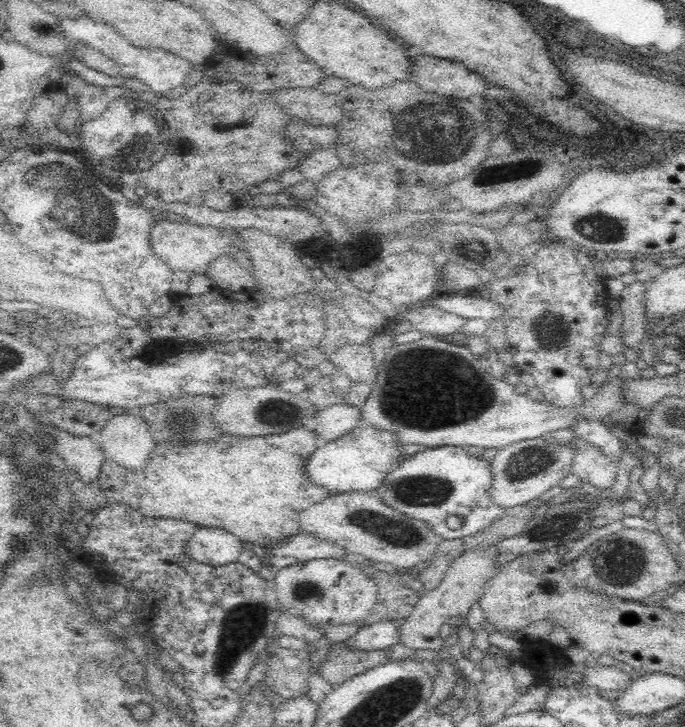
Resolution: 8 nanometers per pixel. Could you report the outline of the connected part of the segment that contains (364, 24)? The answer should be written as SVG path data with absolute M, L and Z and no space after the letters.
M316 2L310 16L300 22L294 28L294 38L296 46L310 59L316 63L327 76L338 76L344 78L342 82L364 82L368 90L378 90L384 86L390 86L392 82L404 82L410 78L410 68L412 68L412 56L406 52L398 50L402 48L394 40L390 40L386 34L378 32L362 14L348 10L340 4L334 2Z

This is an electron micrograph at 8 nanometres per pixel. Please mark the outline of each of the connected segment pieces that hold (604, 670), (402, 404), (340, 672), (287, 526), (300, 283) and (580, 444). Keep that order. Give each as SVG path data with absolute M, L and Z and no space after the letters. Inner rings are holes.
M595 665L593 668L586 667L583 676L587 684L604 693L628 689L637 675L622 672L616 665Z
M422 338L422 340L418 340L418 342L412 342L411 344L394 344L390 350L387 352L386 356L379 360L378 371L376 377L374 378L374 382L372 384L372 392L370 396L368 396L365 404L361 407L362 412L362 422L366 420L366 424L368 426L370 424L374 424L376 428L382 428L382 430L390 431L398 437L398 441L406 444L424 444L427 448L430 446L448 446L456 445L456 446L480 446L482 448L490 447L490 448L502 448L506 446L506 444L510 444L511 442L516 442L519 440L526 440L527 438L541 437L543 434L547 432L552 432L552 430L560 430L564 428L570 428L574 426L574 424L578 424L578 422L582 422L582 420L598 420L610 423L610 419L612 418L612 412L618 412L622 410L622 408L629 408L630 404L628 399L624 397L624 384L626 382L632 382L632 380L640 380L642 375L640 375L640 369L637 367L636 362L626 361L624 364L624 370L620 371L620 375L618 377L608 377L602 384L596 386L595 395L587 400L583 400L579 405L574 405L571 407L559 407L553 404L550 404L548 401L536 401L533 400L528 395L521 395L520 393L516 393L514 390L514 385L506 380L498 380L493 376L490 376L480 364L480 361L470 352L466 345L464 346L456 346L456 344L450 344L450 342L444 342L444 340L434 340L434 338Z
M334 641L330 643L319 674L330 684L344 683L370 668L385 663L389 656L388 649L356 650L346 645L344 641Z
M308 428L251 437L221 432L212 440L190 443L182 448L156 443L148 460L150 464L146 464L144 471L132 471L112 460L104 460L98 484L108 504L126 503L147 517L177 518L202 528L223 528L249 546L264 546L272 550L280 540L302 533L298 516L306 508L335 495L334 491L310 482L304 469L320 444L322 440L318 440L318 436Z
M246 228L235 232L241 234L241 243L247 248L248 258L253 264L251 272L260 290L272 297L288 298L298 293L311 293L316 289L316 282L312 280L310 270L288 244L269 236L262 229Z
M576 437L570 445L574 445L576 456L572 462L573 475L582 483L589 482L596 488L610 490L616 482L618 464L610 457L602 454L598 448Z

